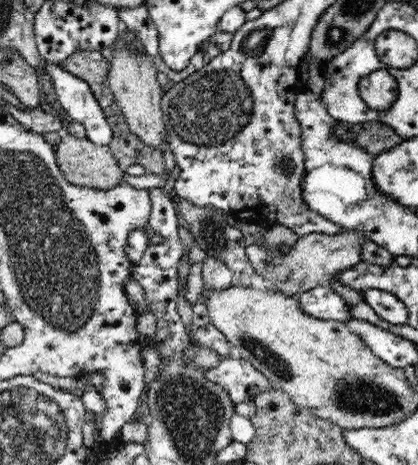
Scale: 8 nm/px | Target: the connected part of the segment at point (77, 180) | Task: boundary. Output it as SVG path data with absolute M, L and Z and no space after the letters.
M70 133L54 145L54 153L65 179L76 186L108 191L124 183L125 177L128 176L118 165L118 159L112 154L110 145L97 145L88 138L78 138Z

